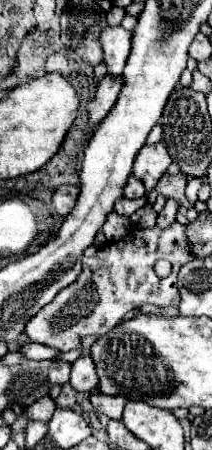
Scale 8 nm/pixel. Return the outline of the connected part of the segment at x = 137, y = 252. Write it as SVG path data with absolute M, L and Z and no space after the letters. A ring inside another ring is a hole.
M173 222L169 228L161 230L159 226L153 228L131 228L127 236L117 242L105 244L101 250L95 252L91 258L83 258L83 270L79 278L63 288L53 302L41 308L27 324L25 334L31 342L45 344L59 352L81 350L83 336L101 336L113 330L123 316L143 304L155 306L179 306L179 292L177 292L177 272L179 268L193 258L191 244L185 236L185 226ZM163 258L169 260L173 272L167 278L159 278L153 270L155 262Z

